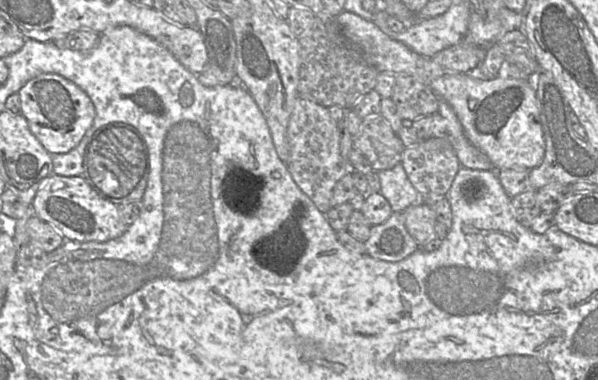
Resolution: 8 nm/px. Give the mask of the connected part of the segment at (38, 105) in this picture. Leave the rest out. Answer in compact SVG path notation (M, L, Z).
M43 73L29 80L19 91L21 114L27 119L29 128L50 154L67 153L82 140L95 118L95 107L90 97L76 84L55 73Z

